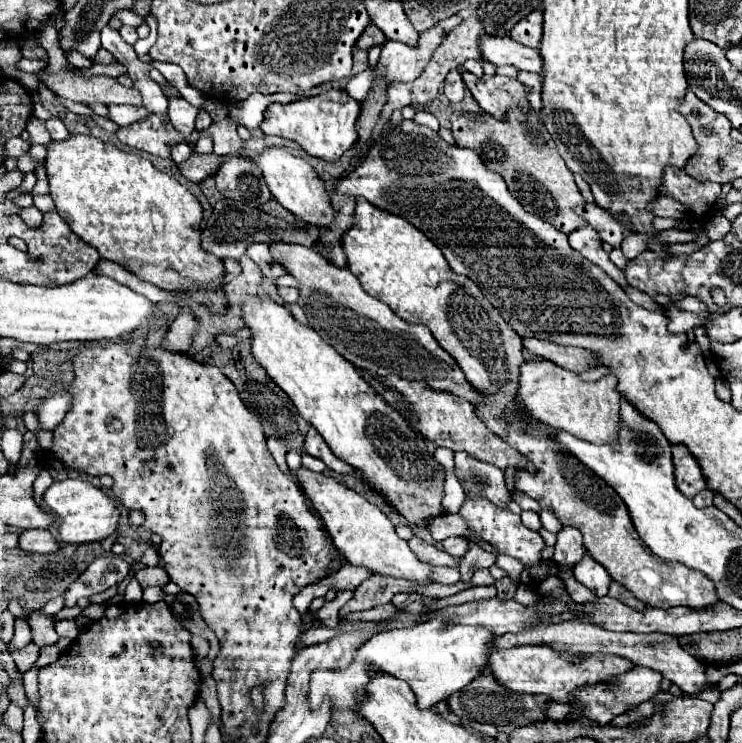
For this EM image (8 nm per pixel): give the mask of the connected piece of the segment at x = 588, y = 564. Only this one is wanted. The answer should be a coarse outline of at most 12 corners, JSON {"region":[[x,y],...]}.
{"region":[[585,554],[575,578],[597,596],[611,584],[609,572]]}

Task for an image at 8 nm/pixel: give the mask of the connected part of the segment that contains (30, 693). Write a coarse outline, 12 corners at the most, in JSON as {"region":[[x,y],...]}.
{"region":[[37,666],[23,674],[27,698],[37,708]]}

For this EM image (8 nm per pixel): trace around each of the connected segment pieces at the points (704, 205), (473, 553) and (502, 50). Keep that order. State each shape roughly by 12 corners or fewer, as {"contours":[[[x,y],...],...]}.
{"contours":[[[667,166],[657,192],[705,216],[721,196],[721,184],[697,182]],[[470,542],[459,566],[461,580],[471,580],[477,568],[495,562],[493,552]],[[481,38],[481,58],[543,74],[537,48],[511,38]]]}

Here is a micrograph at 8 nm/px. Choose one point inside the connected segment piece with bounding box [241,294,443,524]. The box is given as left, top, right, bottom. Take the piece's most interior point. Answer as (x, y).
(330, 394)

